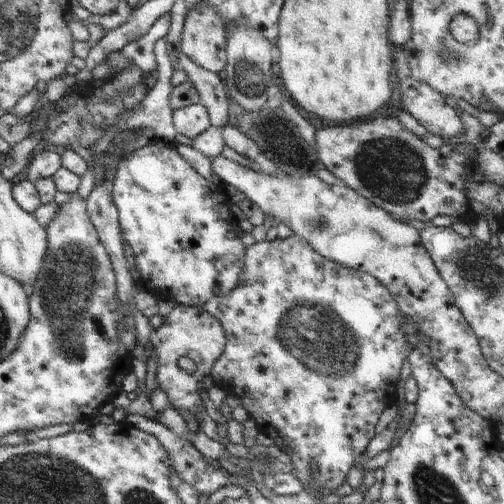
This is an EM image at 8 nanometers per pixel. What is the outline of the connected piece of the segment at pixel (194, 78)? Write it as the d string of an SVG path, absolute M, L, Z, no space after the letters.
M181 52L175 56L175 62L177 62L175 70L183 70L187 74L187 80L195 86L201 98L201 104L207 108L209 124L217 130L223 130L223 126L227 124L227 100L229 98L225 94L225 86L221 84L219 76L215 72L199 68Z

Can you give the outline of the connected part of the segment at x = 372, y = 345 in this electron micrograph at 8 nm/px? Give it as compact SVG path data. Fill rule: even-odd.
M289 236L285 240L273 240L273 242L255 242L253 246L247 246L245 258L243 258L243 268L241 268L239 276L241 276L241 280L235 284L235 288L231 292L215 294L205 304L193 306L193 308L199 308L199 310L211 314L211 318L215 318L221 324L221 330L225 334L225 348L223 348L221 356L213 362L209 376L213 378L213 386L221 388L225 392L225 396L235 396L241 402L241 406L247 410L249 422L255 424L255 428L261 434L267 434L267 438L271 438L275 442L275 446L281 448L289 456L289 462L293 466L293 470L289 474L293 474L297 478L297 482L303 488L301 492L307 492L317 500L325 498L345 482L347 472L353 468L353 460L361 454L361 450L367 448L367 442L375 434L373 428L377 426L379 414L397 402L395 386L399 382L399 370L401 370L403 360L411 352L411 346L407 344L405 334L401 332L403 318L399 314L399 308L395 306L395 300L379 284L379 280L375 280L371 274L349 270L341 264L325 260L323 256L313 252L297 236ZM309 458L317 460L317 464L315 464L317 472L313 472L311 466L307 464Z

